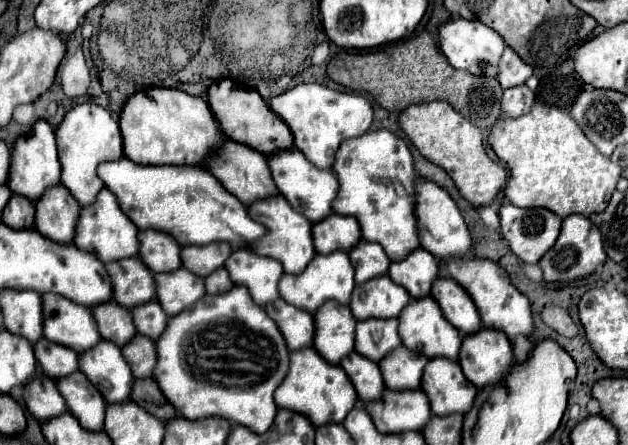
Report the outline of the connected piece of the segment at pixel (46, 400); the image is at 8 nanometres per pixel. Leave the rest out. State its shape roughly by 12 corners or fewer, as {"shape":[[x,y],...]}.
{"shape":[[31,378],[23,398],[41,422],[67,410],[51,378]]}

